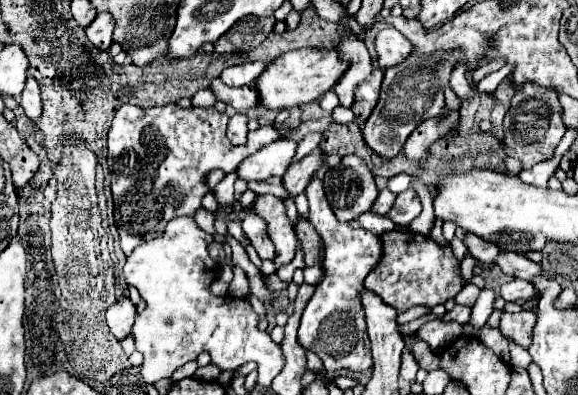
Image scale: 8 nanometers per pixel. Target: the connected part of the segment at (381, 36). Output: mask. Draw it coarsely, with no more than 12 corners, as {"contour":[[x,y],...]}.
{"contour":[[394,27],[378,31],[374,47],[382,69],[398,65],[412,43]]}

